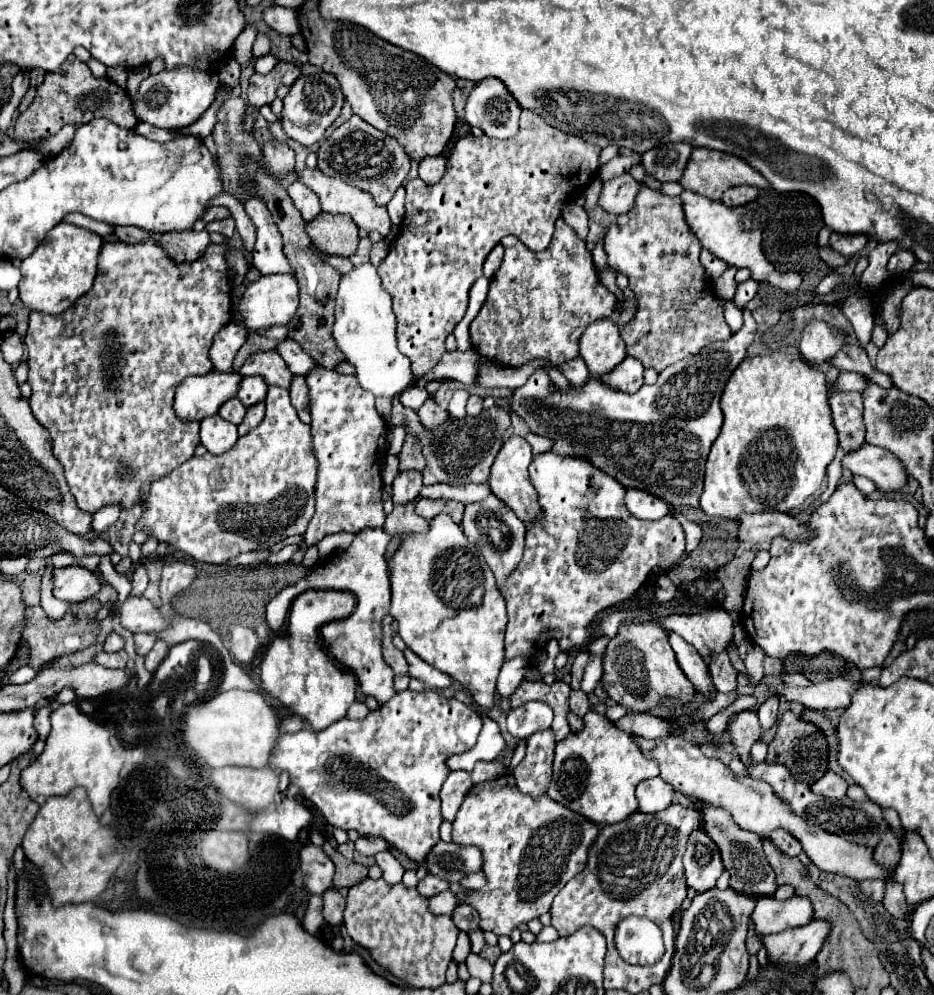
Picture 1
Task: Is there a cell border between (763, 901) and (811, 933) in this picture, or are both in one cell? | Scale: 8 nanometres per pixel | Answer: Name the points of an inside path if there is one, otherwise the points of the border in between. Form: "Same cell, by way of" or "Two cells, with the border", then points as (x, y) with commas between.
Two cells, with the border (762, 937), (766, 937), (772, 934), (779, 934), (780, 932), (784, 932), (784, 930), (805, 926), (806, 924), (812, 922), (812, 920), (814, 919)

